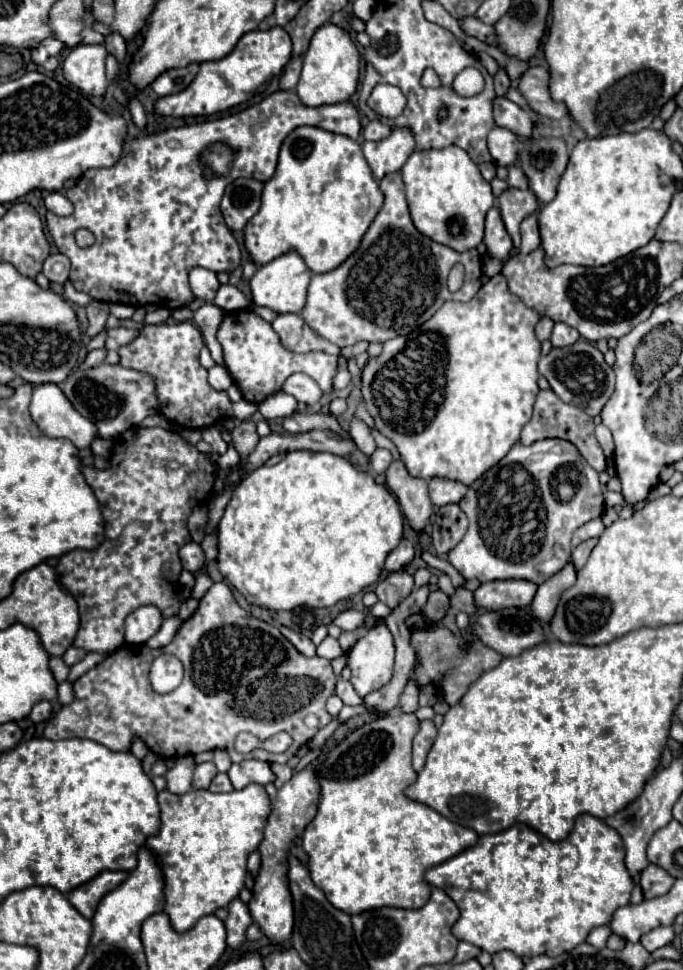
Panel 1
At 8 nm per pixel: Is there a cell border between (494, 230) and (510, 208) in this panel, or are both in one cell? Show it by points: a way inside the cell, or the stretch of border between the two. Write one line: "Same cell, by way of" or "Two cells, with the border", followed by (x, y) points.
Two cells, with the border (497, 204), (500, 208), (505, 228), (507, 229), (509, 236), (511, 236), (512, 243), (514, 244), (514, 246)

